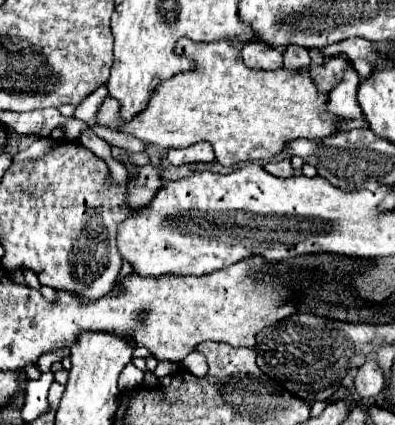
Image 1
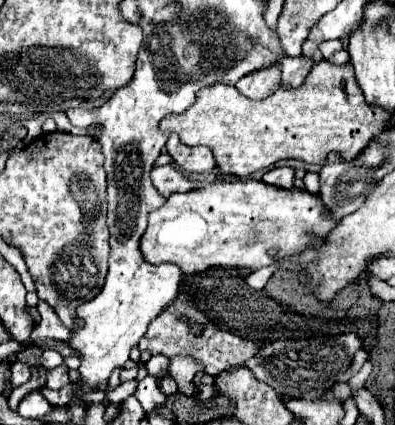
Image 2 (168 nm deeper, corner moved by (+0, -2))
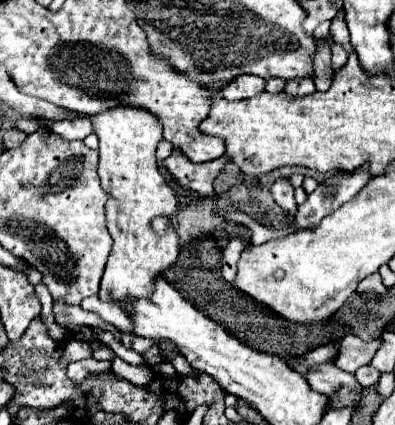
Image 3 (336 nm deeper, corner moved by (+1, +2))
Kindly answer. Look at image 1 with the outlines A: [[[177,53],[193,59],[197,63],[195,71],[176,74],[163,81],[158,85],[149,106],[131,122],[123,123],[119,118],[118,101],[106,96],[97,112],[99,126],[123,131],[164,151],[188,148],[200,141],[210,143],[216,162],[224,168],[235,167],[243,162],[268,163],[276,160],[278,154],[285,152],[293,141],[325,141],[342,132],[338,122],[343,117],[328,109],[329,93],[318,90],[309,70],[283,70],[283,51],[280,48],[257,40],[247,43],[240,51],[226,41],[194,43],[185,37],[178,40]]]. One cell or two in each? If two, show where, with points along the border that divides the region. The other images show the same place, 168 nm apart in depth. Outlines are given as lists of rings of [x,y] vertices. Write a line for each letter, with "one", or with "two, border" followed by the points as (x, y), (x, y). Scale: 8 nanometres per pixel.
A: two, border (241, 51), (241, 58), (249, 67), (262, 70), (282, 69)

